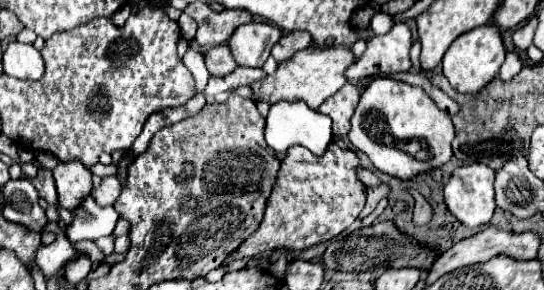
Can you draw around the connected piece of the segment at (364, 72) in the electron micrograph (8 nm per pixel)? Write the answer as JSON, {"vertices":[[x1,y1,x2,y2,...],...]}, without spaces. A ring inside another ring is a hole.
{"vertices":[[397,23,387,35,367,41,365,53,347,67,345,79,355,85,359,79,373,77,377,73,393,75,409,71,413,67,409,59,411,43,409,27,405,23]]}

